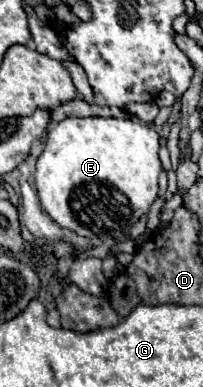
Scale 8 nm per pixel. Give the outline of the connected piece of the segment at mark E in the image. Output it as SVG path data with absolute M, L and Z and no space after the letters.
M66 118L56 122L48 130L46 148L36 162L36 190L40 202L54 222L84 238L120 238L150 210L150 204L158 196L158 176L162 172L158 148L158 134L144 122L126 118Z

